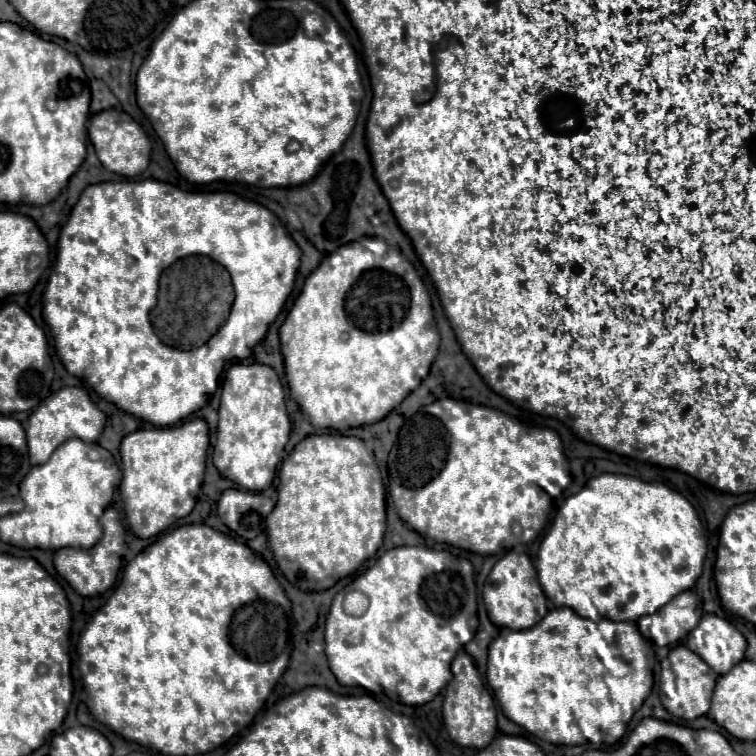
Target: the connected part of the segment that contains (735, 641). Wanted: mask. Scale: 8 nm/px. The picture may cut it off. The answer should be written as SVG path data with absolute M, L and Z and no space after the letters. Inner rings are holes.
M707 613L707 615L703 615L701 623L689 633L687 647L697 653L715 673L725 675L733 665L737 665L737 661L743 661L747 641L745 641L741 631L733 623L729 623L727 619L721 619L717 615Z

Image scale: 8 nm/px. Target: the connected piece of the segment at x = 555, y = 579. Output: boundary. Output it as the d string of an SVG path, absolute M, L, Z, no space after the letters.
M603 473L597 477L591 477L587 481L587 485L583 487L583 491L579 491L577 495L571 495L569 499L565 499L565 503L559 507L553 525L549 529L549 533L545 535L541 547L539 547L539 555L537 555L537 575L539 575L539 583L543 587L543 593L549 597L549 601L555 607L569 607L575 613L579 613L581 617L587 619L613 619L613 621L637 621L643 615L655 613L657 609L661 609L661 605L669 603L677 593L691 589L695 585L695 581L701 575L701 567L703 567L703 559L707 553L707 541L703 535L703 525L693 509L693 505L677 491L669 489L663 483L645 483L637 477L629 477L629 475L615 475L615 473Z

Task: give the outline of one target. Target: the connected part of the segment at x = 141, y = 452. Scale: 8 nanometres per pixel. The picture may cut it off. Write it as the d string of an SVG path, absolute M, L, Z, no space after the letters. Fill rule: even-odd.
M205 419L163 429L137 429L123 437L119 447L123 465L119 493L125 503L127 523L137 537L155 537L193 511L203 483L207 447L209 431Z

